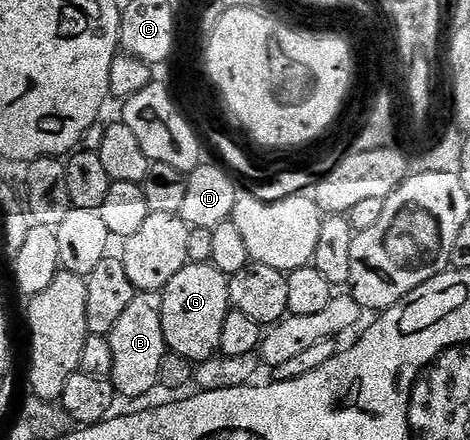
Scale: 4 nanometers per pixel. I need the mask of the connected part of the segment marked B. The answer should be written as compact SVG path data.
M140 291L131 299L127 311L119 323L109 333L111 356L115 367L111 367L113 388L124 397L145 397L159 385L159 367L163 367L166 355L163 339L163 299L160 293L142 293Z

